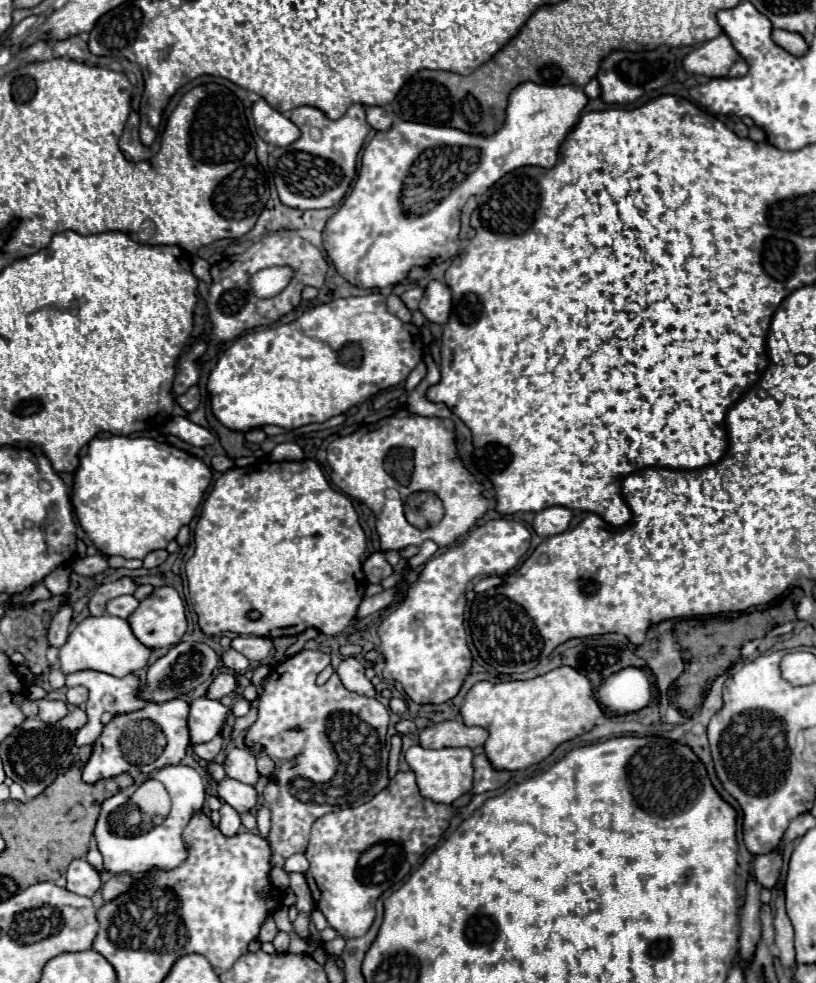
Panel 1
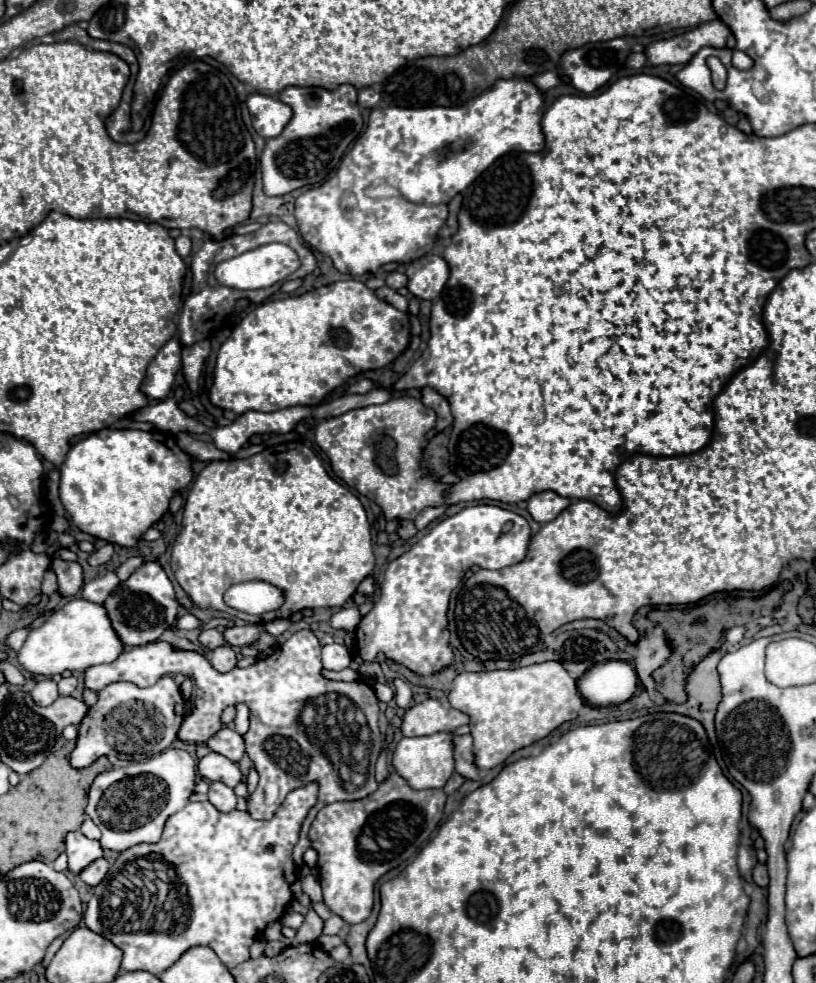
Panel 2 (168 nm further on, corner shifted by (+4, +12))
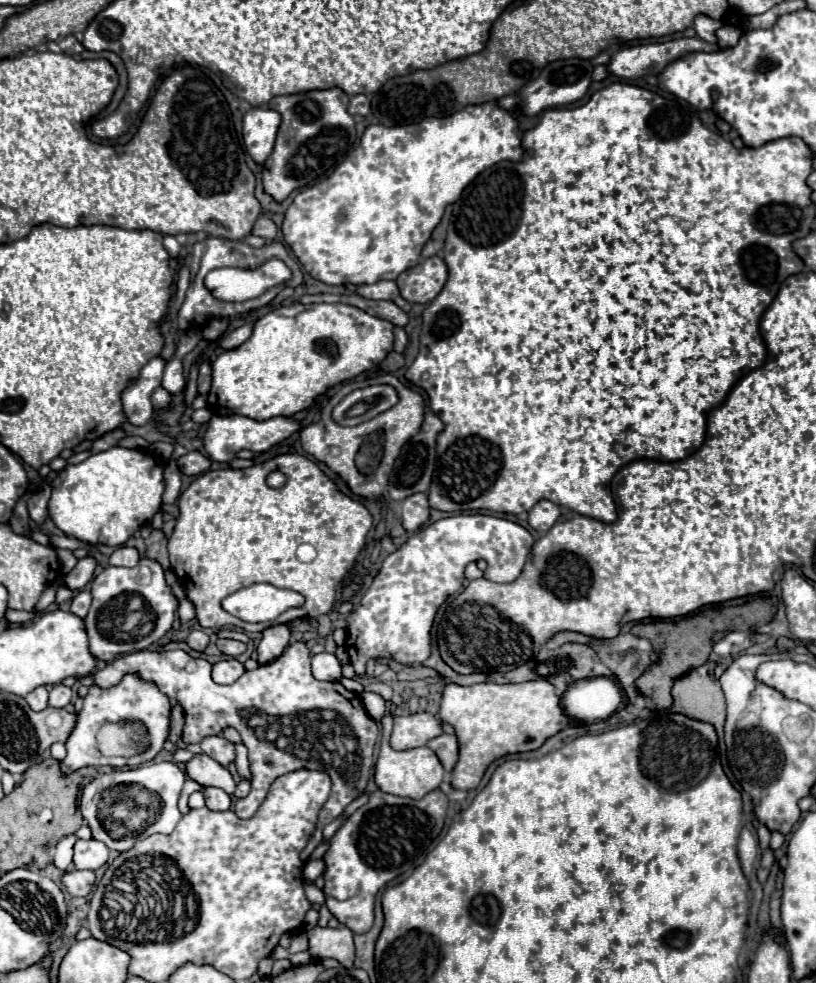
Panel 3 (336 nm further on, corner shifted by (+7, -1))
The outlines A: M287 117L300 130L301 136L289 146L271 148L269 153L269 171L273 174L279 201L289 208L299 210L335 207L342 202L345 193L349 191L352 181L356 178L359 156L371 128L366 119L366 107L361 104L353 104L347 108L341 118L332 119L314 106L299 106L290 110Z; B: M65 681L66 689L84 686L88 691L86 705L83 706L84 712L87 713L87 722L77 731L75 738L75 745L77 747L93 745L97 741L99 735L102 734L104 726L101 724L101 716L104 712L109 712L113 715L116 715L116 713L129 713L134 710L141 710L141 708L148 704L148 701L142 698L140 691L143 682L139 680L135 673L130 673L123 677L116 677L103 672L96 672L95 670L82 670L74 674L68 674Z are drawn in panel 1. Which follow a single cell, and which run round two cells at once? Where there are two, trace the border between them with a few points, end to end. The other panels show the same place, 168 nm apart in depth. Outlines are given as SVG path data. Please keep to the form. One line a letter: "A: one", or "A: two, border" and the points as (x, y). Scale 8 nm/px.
A: one
B: one

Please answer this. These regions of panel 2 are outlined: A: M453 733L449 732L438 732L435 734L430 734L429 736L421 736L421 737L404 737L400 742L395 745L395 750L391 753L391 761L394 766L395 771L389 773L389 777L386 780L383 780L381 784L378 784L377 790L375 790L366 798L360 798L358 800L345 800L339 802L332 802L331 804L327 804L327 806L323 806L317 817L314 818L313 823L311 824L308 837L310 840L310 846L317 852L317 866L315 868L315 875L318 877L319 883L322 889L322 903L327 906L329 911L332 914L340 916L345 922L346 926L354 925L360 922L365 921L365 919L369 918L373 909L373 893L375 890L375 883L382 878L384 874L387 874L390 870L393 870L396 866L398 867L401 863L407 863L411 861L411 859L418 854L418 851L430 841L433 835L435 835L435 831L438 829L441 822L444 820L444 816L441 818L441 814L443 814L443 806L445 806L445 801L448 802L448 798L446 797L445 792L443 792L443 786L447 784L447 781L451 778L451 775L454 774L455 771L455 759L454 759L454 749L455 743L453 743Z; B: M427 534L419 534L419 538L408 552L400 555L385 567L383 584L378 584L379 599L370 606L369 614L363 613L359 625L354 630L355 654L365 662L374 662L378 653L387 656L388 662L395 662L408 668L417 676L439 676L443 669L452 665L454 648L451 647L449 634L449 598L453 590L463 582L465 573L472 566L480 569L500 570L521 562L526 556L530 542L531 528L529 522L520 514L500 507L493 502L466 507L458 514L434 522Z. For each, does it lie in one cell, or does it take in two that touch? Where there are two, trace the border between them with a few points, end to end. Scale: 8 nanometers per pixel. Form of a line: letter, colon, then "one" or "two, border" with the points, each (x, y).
A: two, border (395, 771), (415, 789), (441, 789)
B: one

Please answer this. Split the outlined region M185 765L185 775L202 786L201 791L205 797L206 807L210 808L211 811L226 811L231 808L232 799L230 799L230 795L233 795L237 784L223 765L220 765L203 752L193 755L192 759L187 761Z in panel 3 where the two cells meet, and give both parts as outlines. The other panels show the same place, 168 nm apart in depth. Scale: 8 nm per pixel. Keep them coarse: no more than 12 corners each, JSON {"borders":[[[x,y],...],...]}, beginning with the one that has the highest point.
{"borders":[[[200,753],[185,763],[185,775],[202,788],[233,795],[236,783],[227,769]],[[204,787],[205,806],[211,811],[231,808],[230,795],[219,787]]]}

